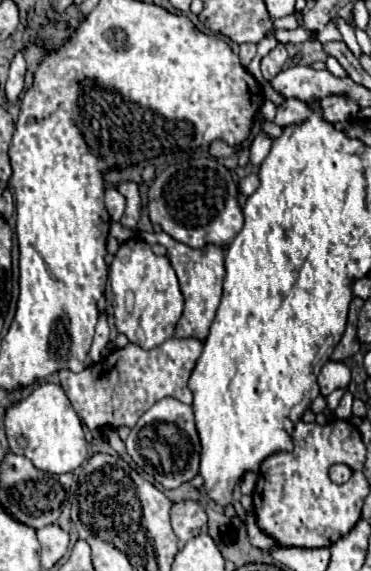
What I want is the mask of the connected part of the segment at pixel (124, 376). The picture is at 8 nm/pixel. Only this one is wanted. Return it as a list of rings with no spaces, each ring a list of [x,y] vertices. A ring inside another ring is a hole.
[[[168,338],[152,350],[142,350],[136,344],[128,344],[112,350],[112,354],[102,362],[88,366],[82,372],[60,370],[58,376],[70,404],[88,430],[116,430],[120,426],[134,428],[142,412],[166,396],[192,404],[188,380],[200,354],[202,344],[194,338]]]

